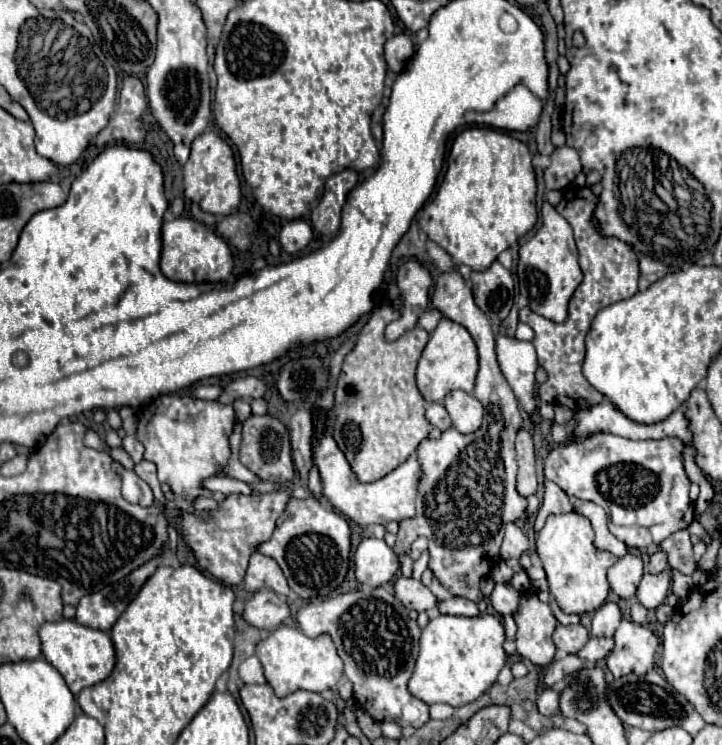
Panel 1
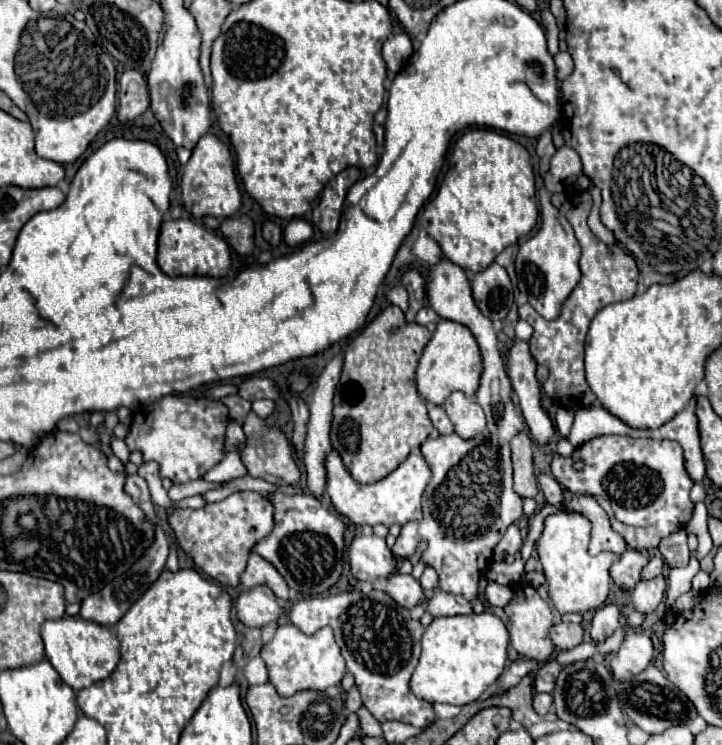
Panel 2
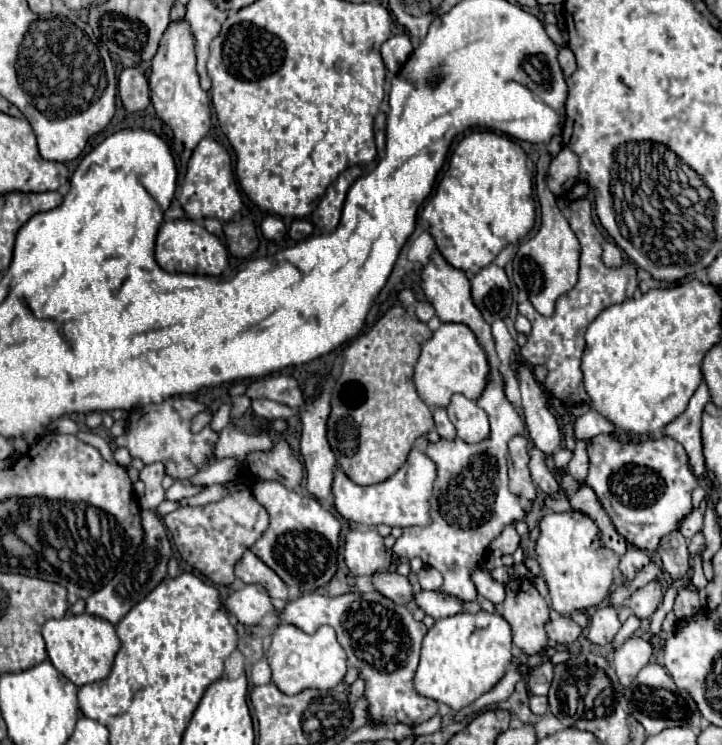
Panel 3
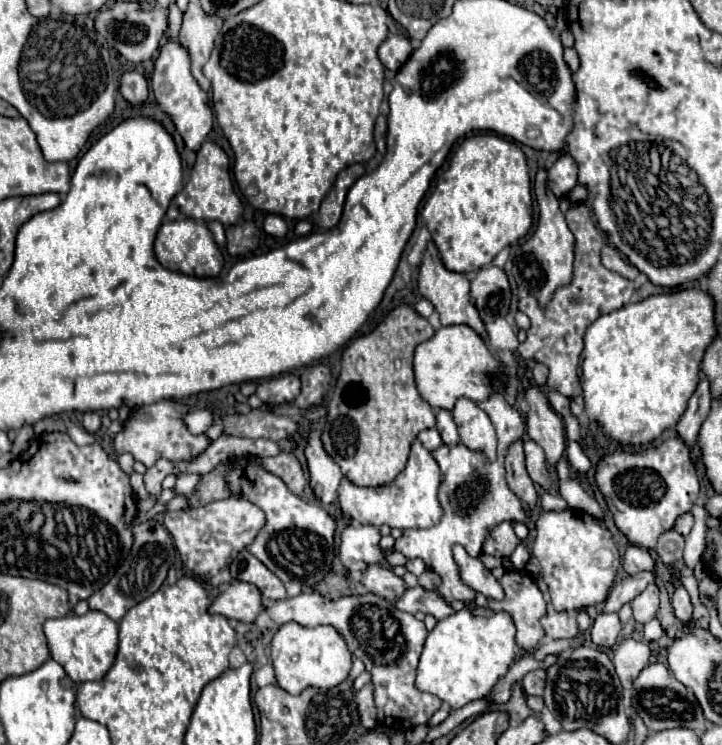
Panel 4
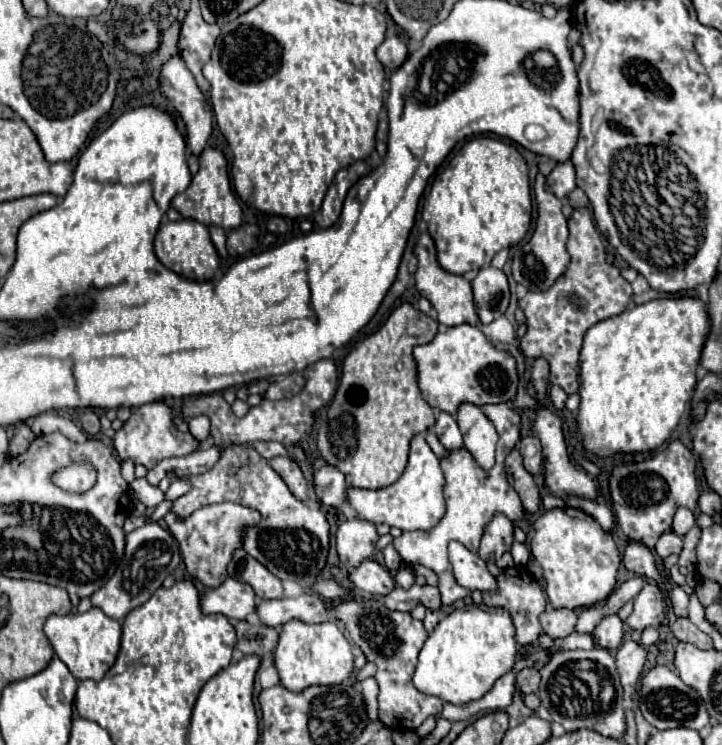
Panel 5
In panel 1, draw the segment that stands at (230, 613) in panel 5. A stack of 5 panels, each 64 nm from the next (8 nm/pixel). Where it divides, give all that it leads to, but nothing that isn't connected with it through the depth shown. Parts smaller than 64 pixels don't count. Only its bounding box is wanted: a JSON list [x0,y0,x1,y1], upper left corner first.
[242,588,290,628]

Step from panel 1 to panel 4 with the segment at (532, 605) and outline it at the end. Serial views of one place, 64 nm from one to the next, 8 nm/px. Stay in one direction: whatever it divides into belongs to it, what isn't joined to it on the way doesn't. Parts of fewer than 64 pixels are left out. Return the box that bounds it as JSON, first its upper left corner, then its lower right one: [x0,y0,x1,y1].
[488,570,546,652]

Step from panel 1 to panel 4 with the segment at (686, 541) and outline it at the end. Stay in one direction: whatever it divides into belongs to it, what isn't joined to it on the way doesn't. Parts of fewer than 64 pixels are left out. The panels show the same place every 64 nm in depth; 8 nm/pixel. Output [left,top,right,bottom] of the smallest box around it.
[656,530,684,574]

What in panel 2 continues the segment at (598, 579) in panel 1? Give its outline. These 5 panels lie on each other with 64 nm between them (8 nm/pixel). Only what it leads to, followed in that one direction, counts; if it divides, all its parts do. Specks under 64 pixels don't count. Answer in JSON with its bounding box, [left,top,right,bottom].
[536,512,614,614]

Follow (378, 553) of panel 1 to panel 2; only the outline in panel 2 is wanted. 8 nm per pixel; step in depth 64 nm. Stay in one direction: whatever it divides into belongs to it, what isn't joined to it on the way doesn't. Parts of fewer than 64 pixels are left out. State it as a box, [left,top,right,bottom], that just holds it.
[348,534,396,582]

